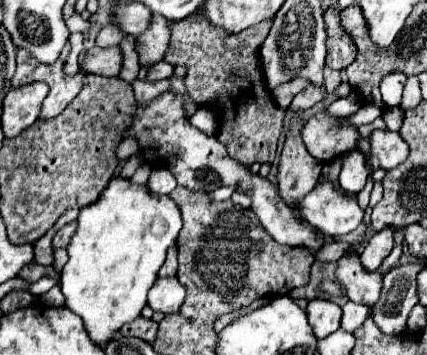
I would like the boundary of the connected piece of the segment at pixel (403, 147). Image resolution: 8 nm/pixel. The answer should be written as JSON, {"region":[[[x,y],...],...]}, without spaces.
{"region":[[[388,129],[374,131],[370,137],[372,143],[372,161],[370,165],[374,169],[394,169],[408,157],[408,145],[400,137],[400,133],[392,133]]]}

